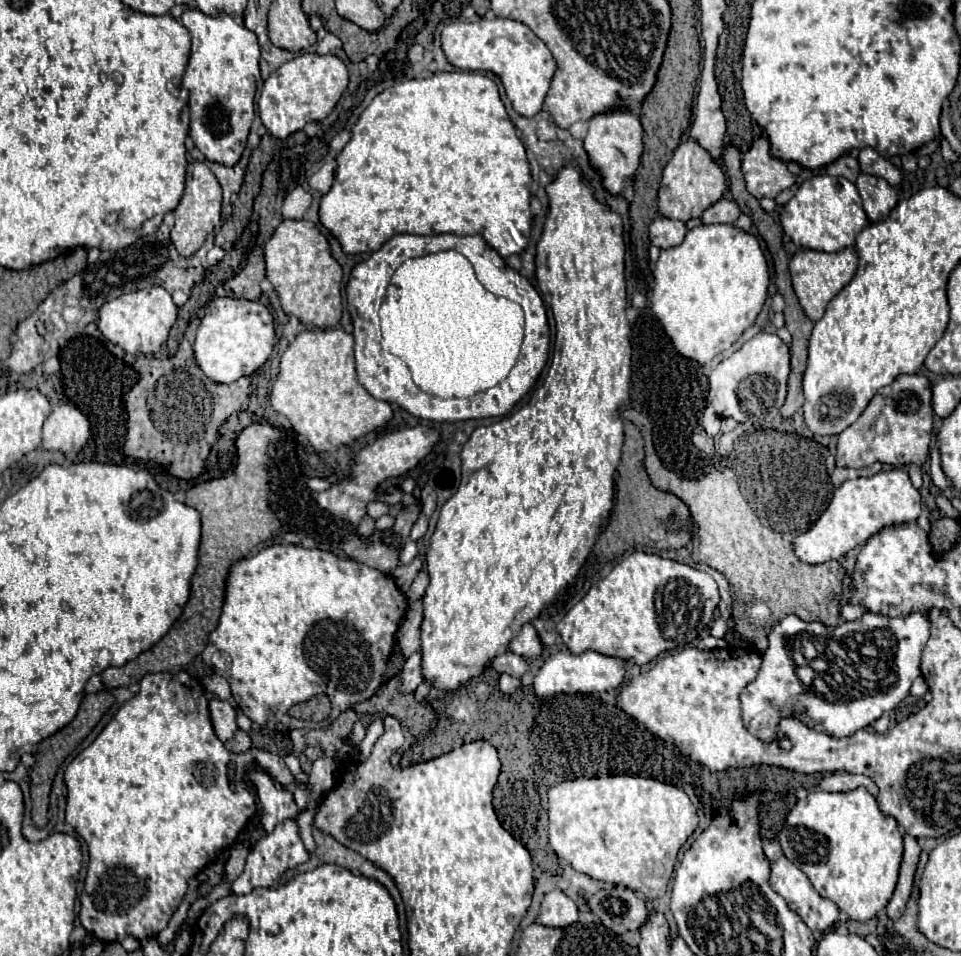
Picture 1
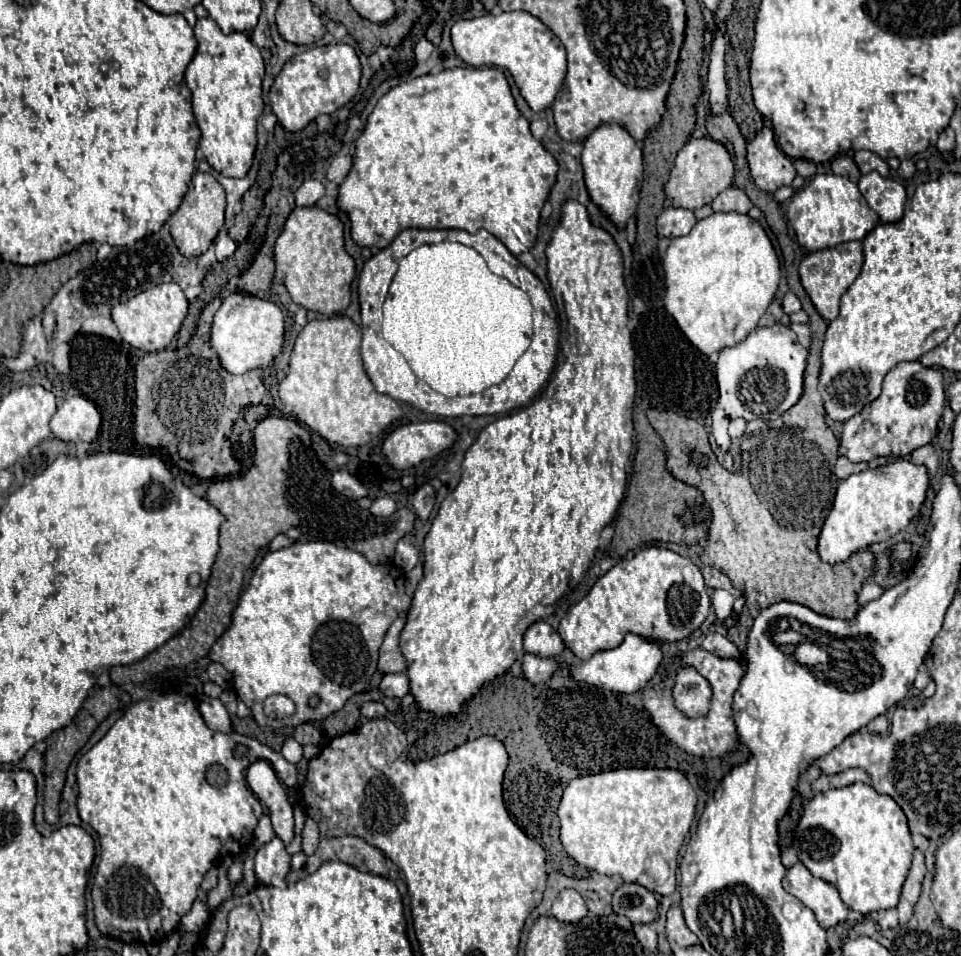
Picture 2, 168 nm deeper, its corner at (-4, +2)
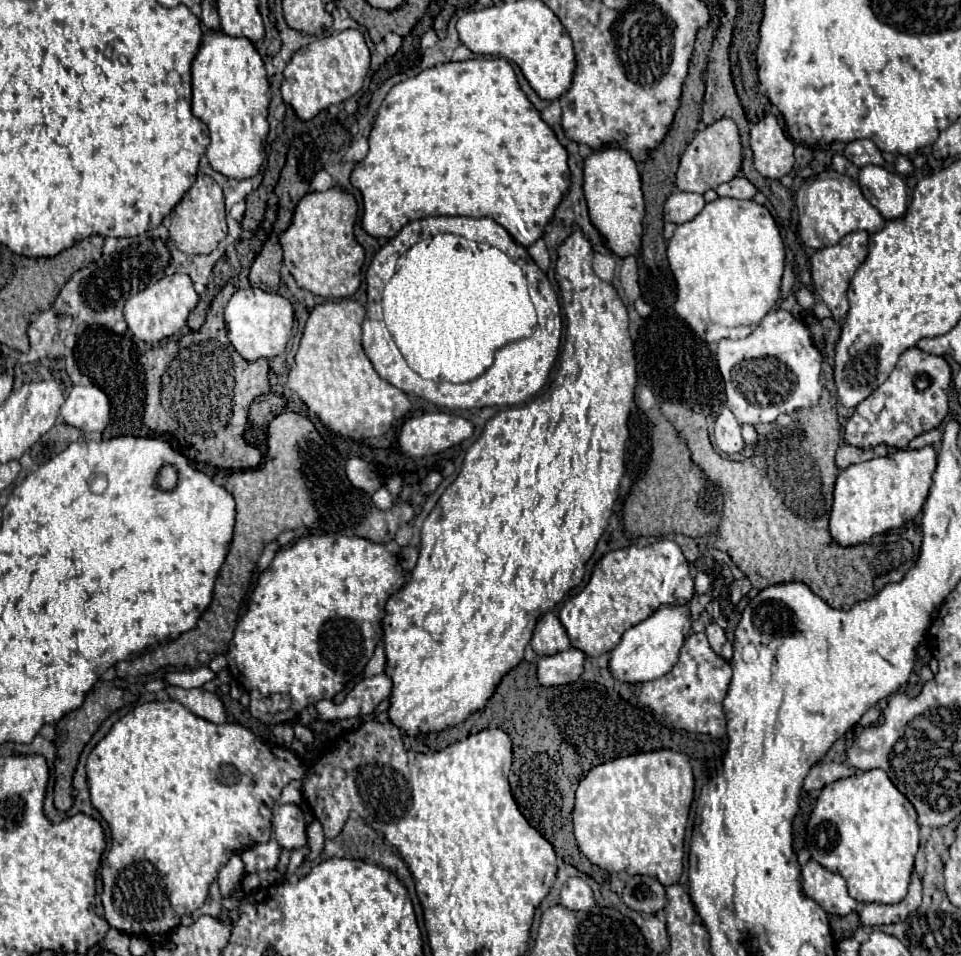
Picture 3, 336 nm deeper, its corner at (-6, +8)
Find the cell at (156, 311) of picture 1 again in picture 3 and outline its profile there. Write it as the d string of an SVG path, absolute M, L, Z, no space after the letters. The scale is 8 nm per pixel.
M173 274L173 276L165 276L157 284L147 286L143 292L129 298L125 304L125 320L129 324L129 330L139 340L147 344L155 344L163 338L179 334L187 324L187 316L197 306L197 302L199 302L199 296L193 290L191 278L187 274Z

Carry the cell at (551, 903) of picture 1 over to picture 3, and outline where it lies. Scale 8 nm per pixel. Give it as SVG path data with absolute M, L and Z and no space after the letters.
M569 878L561 888L561 904L569 910L591 910L595 906L593 892L581 878Z

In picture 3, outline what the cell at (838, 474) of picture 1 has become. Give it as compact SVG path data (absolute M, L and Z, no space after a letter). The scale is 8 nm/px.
M843 444L839 450L837 450L837 456L835 456L835 462L837 466L843 470L851 464L857 464L857 462L865 462L865 460L871 460L875 458L875 452L873 450L863 450L863 448L855 448L855 446L849 446L849 444Z

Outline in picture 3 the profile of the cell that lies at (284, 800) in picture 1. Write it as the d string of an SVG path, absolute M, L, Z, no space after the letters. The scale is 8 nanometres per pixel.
M283 804L273 812L273 828L275 828L275 840L281 848L297 850L307 844L305 834L305 816L299 806L295 804Z

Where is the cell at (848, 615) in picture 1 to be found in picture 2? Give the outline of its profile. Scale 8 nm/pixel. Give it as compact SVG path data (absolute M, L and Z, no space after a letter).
M865 582L863 588L861 588L861 592L859 592L859 604L865 606L865 604L869 604L871 600L877 600L881 594L883 594L883 590L881 590L877 584Z

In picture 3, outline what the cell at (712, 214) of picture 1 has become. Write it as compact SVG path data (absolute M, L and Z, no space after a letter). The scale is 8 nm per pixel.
M735 176L731 182L725 182L717 188L719 196L729 196L729 198L741 198L741 200L751 200L757 190L755 186L745 178L745 176Z

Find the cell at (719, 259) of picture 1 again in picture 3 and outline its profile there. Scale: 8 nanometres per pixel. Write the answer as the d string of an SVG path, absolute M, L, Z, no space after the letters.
M717 198L689 222L679 224L667 246L677 280L675 312L705 342L745 338L779 300L785 246L771 212L755 200Z

